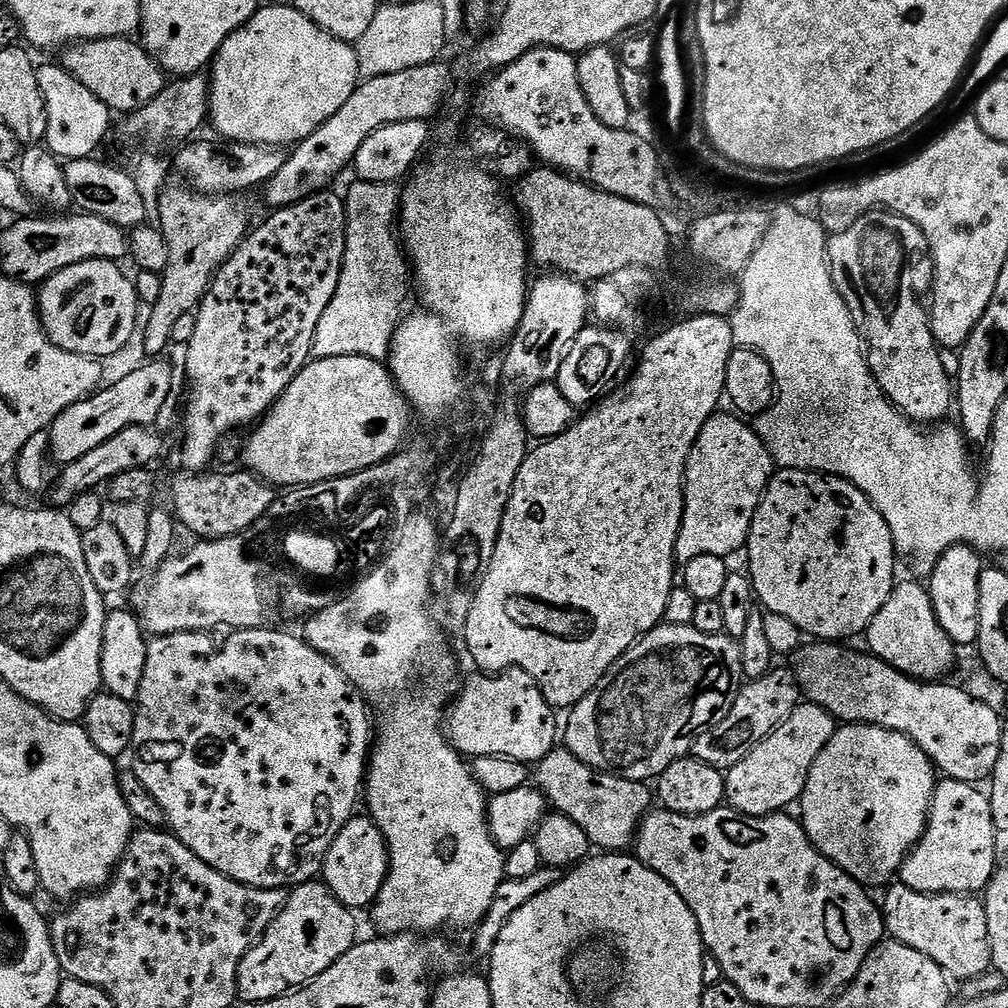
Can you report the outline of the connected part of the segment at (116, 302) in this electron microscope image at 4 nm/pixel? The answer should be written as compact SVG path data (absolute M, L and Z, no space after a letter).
M92 259L86 262L78 262L74 266L66 266L66 270L58 270L58 274L54 274L38 288L38 311L40 314L40 321L44 327L44 332L50 338L50 342L54 342L54 346L58 346L62 350L70 350L74 354L82 354L83 356L91 356L93 358L105 358L104 356L116 356L128 343L132 340L132 335L137 335L138 325L142 320L142 305L136 296L136 285L131 275L120 269L121 265L114 260L98 260Z

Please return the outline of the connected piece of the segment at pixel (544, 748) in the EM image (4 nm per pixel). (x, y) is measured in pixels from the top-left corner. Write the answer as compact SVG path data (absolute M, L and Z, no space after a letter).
M510 668L507 672L495 674L475 674L464 684L464 689L455 693L450 707L446 712L446 735L448 741L460 751L465 758L478 756L501 756L514 758L523 764L535 766L539 764L546 754L558 744L558 724L556 728L557 713L546 702L542 690L520 668Z

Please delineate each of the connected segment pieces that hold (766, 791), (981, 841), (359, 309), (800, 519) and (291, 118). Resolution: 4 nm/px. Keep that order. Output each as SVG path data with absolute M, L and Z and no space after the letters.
M802 702L742 762L727 769L724 778L724 798L727 807L733 808L743 816L775 816L795 805L804 793L806 778L826 742L836 732L838 721L836 717L822 706L811 702Z
M941 779L934 790L932 808L924 837L916 843L904 859L898 873L899 883L922 894L983 893L996 872L998 857L995 852L993 815L989 811L988 792L975 784Z
M356 180L346 191L348 233L338 290L318 321L312 354L315 359L365 356L387 361L396 328L406 315L408 295L414 292L414 276L398 239L401 189L396 184L371 184Z
M785 468L773 475L772 479L768 481L768 488L752 519L746 545L747 552L748 568L746 567L746 572L752 578L755 599L759 603L761 600L767 611L782 614L782 618L790 618L790 622L794 622L794 626L798 626L805 637L812 636L808 638L815 638L820 642L848 642L851 636L856 636L859 632L860 635L867 633L874 614L878 614L878 610L882 610L882 606L886 606L886 598L890 598L892 589L898 580L896 577L898 557L890 534L890 526L886 526L886 518L882 518L882 514L878 514L878 510L866 498L866 494L862 494L862 490L855 488L848 480L837 476L825 476L823 472L803 472L797 468Z
M265 3L257 8L253 16L238 30L234 30L230 34L230 38L226 38L226 42L222 42L222 46L216 51L216 56L210 65L208 114L210 124L216 127L216 132L220 135L217 137L233 144L269 144L275 148L295 146L302 143L306 138L310 138L310 134L314 134L314 130L318 130L318 126L322 126L330 118L334 118L334 114L338 114L338 110L342 110L346 98L350 98L350 94L354 94L356 85L361 83L362 77L355 47L349 41L334 38L326 30L319 28L313 20L306 18L306 14L302 14L294 6L288 5L287 8L284 4L267 4Z

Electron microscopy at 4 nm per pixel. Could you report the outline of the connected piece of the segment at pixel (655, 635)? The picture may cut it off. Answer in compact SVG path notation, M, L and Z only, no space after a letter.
M660 623L635 646L567 713L568 725L562 728L562 744L595 772L608 772L627 780L652 782L662 775L675 760L691 753L694 742L726 714L730 714L734 690L742 684L740 646L727 634L702 634L691 624L674 626Z

